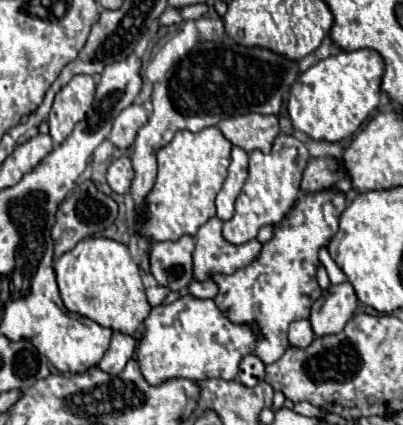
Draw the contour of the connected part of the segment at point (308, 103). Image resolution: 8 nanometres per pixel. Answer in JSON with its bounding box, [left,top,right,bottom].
[287,49,383,141]

